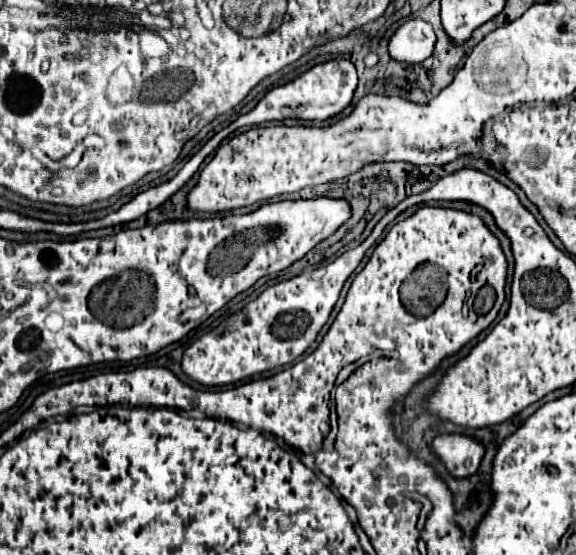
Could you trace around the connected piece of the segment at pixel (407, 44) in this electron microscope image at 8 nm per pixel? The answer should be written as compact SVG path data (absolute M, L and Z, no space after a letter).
M417 18L407 20L393 32L387 50L393 60L415 64L431 56L433 46L435 46L435 32L431 24Z

